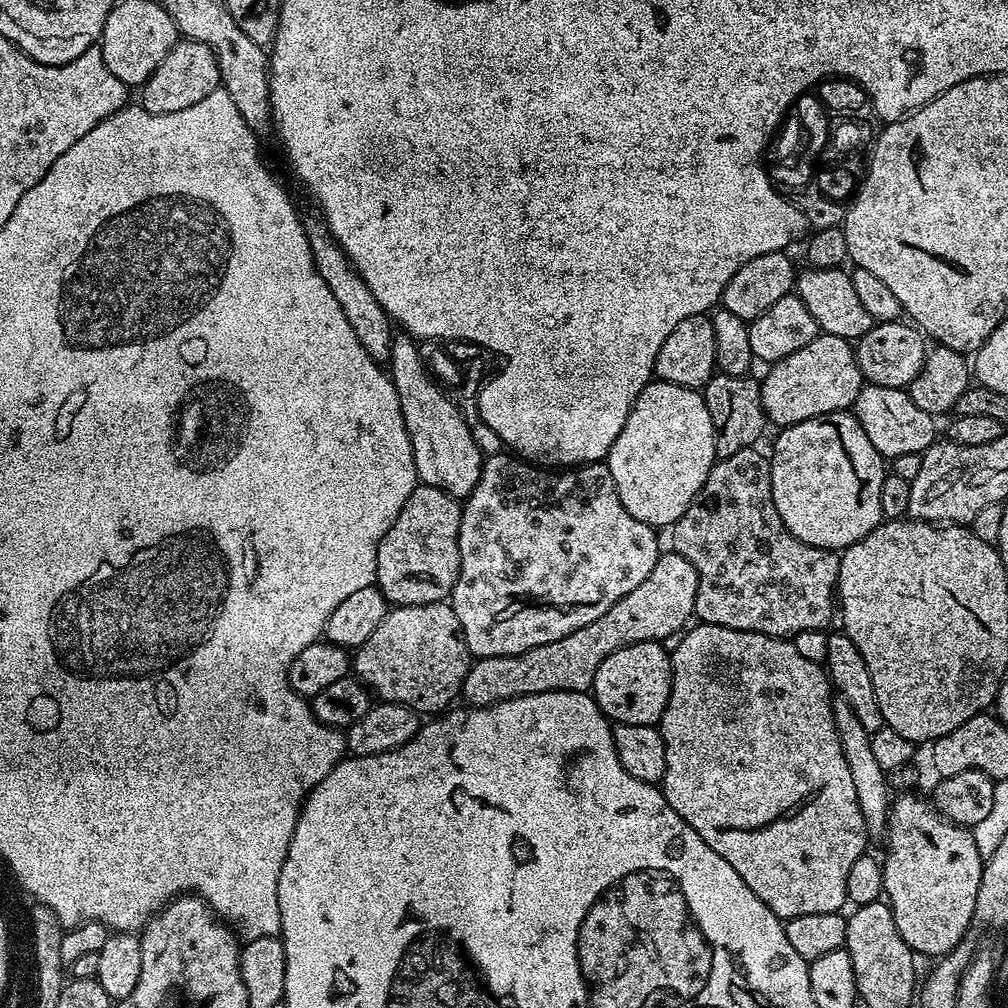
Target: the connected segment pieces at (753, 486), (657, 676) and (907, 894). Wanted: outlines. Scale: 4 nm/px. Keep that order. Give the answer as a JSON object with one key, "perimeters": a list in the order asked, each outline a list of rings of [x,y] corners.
{"perimeters":[[[[753,446],[746,450],[738,450],[738,454],[730,454],[730,458],[717,459],[706,478],[706,482],[702,486],[702,490],[698,490],[698,494],[690,502],[686,514],[682,514],[682,518],[678,518],[676,523],[671,525],[671,551],[682,554],[694,566],[694,570],[698,570],[698,596],[694,613],[695,619],[702,624],[726,626],[730,630],[757,632],[758,634],[779,636],[781,638],[794,638],[802,630],[827,629],[829,627],[827,624],[834,620],[834,601],[838,596],[836,579],[840,573],[840,552],[830,548],[810,546],[806,542],[794,538],[794,534],[790,534],[790,530],[786,530],[786,526],[778,514],[778,506],[774,506],[774,498],[772,497],[772,466],[769,457],[765,453],[763,456],[758,449],[759,447]]],[[[651,640],[614,650],[614,654],[610,654],[610,658],[598,666],[598,674],[594,674],[590,692],[609,721],[634,726],[656,726],[666,710],[671,689],[672,658],[669,649],[661,641]]],[[[897,795],[888,810],[888,853],[882,856],[884,896],[894,914],[894,926],[898,926],[898,934],[902,934],[906,946],[921,957],[939,958],[958,946],[969,935],[968,927],[973,927],[974,902],[978,902],[978,886],[982,882],[985,859],[980,856],[967,827],[939,815],[925,797],[924,801],[916,795]]]]}

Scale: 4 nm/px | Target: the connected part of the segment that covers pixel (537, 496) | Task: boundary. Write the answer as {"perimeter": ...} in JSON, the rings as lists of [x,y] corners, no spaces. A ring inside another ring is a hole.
{"perimeter":[[[512,454],[487,457],[478,486],[462,504],[458,534],[460,569],[450,597],[469,653],[476,658],[522,654],[546,646],[546,642],[558,642],[558,638],[590,626],[590,622],[598,622],[614,602],[646,582],[662,551],[656,536],[657,529],[634,518],[622,506],[607,463],[549,470]]]}

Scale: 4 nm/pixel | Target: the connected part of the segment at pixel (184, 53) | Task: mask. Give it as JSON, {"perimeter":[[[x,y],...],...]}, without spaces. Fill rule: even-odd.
{"perimeter":[[[180,38],[170,54],[162,58],[158,70],[154,70],[154,74],[150,74],[148,81],[139,89],[138,104],[150,114],[174,114],[174,110],[186,110],[186,106],[202,102],[206,94],[214,94],[218,87],[221,87],[220,67],[214,50],[202,42]]]}

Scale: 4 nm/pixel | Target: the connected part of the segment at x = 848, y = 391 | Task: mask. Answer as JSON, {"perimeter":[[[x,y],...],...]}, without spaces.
{"perimeter":[[[827,334],[816,336],[814,342],[802,346],[802,350],[794,350],[794,354],[782,358],[767,371],[760,380],[760,397],[765,417],[776,426],[851,409],[866,383],[856,361],[855,347],[847,340]]]}

